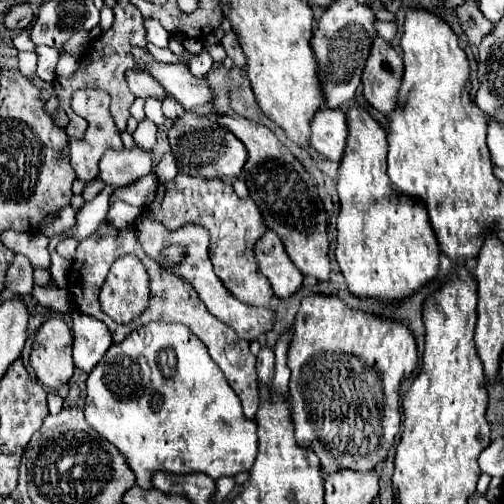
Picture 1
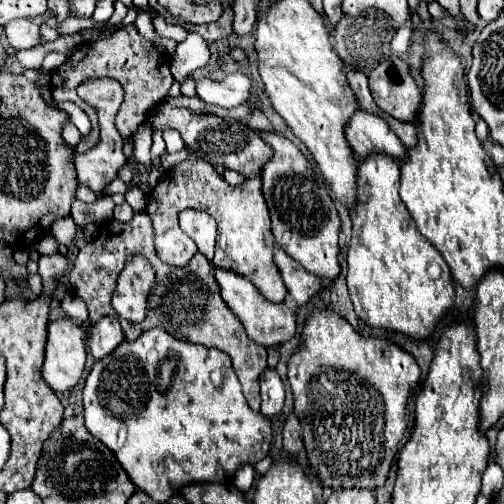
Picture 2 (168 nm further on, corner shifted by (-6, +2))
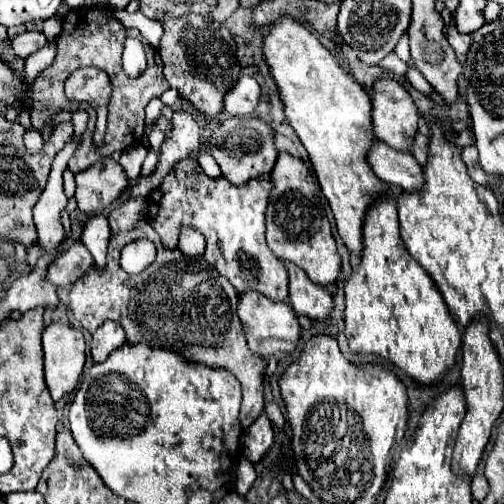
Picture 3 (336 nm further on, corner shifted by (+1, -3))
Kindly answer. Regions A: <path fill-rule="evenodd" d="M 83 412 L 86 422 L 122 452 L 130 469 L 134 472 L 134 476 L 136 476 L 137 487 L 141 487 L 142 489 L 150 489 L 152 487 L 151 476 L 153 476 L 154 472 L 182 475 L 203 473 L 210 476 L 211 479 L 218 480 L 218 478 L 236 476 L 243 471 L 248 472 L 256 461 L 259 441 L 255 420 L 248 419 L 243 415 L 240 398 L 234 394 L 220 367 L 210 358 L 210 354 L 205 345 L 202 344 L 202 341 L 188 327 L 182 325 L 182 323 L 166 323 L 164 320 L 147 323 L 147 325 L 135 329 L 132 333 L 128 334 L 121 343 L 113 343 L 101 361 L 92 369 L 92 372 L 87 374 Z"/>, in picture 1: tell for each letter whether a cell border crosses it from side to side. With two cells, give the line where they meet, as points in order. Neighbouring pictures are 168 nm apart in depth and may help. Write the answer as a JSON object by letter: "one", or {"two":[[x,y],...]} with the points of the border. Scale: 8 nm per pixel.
{"A":"one"}

